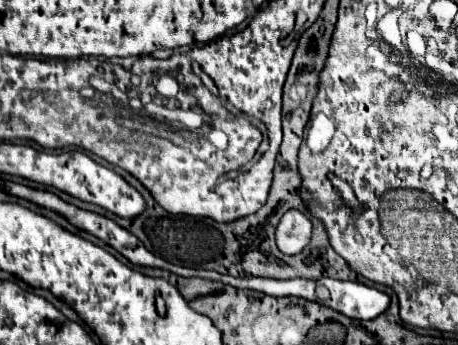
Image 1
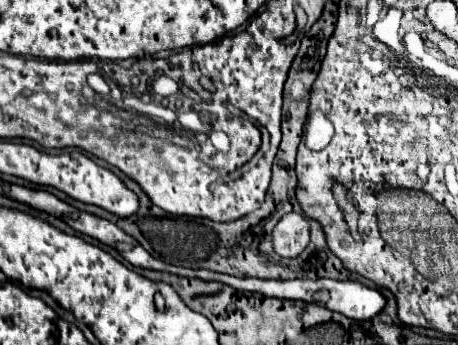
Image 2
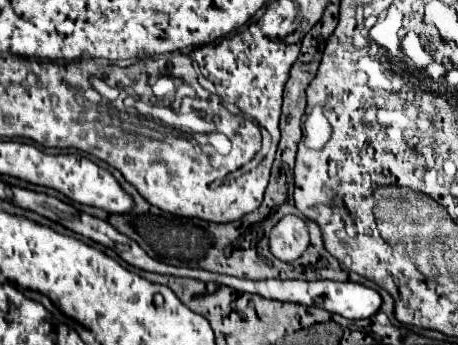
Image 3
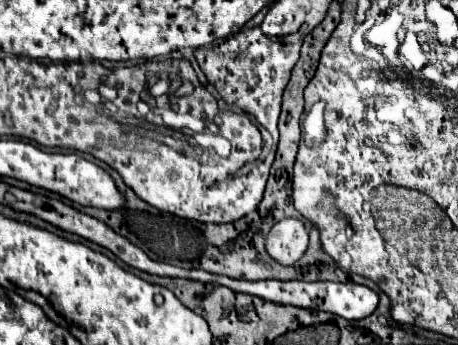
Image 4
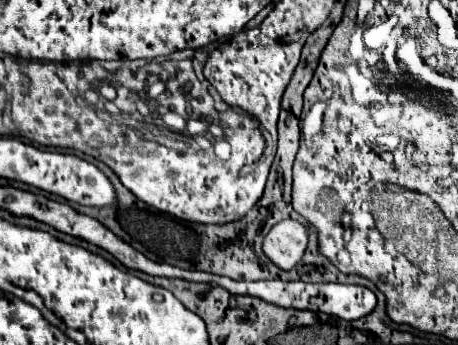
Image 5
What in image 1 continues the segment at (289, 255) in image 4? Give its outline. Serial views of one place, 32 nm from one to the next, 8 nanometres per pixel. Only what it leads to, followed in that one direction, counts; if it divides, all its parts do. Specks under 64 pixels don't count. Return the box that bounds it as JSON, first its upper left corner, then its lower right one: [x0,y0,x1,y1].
[276,210,312,254]

